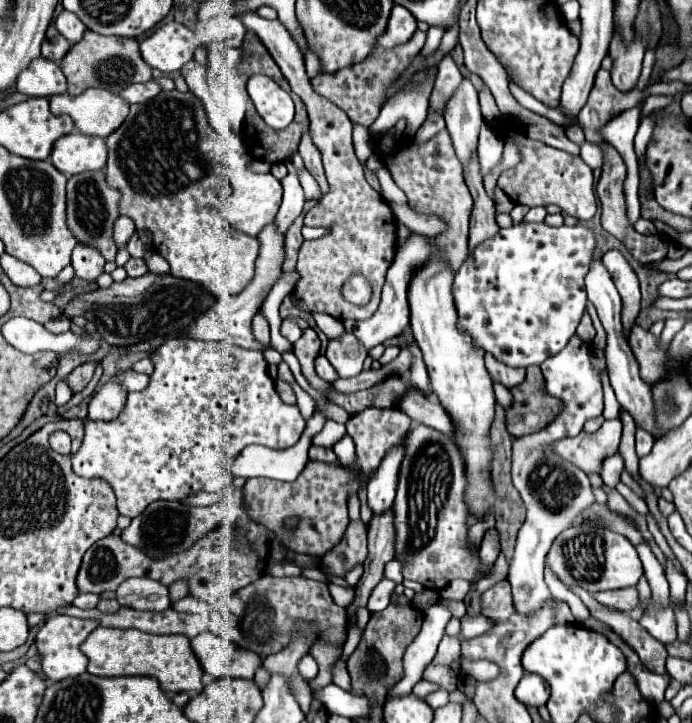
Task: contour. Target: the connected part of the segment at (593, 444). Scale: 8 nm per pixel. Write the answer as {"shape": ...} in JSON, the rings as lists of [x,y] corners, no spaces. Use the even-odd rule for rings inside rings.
{"shape":[[[606,420],[602,428],[594,434],[578,434],[576,438],[562,438],[552,444],[552,450],[576,464],[584,472],[600,472],[602,460],[612,456],[618,450],[622,436],[622,422]]]}

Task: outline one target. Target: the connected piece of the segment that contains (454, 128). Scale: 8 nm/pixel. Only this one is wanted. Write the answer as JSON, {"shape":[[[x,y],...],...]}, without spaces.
{"shape":[[[464,78],[460,90],[450,98],[446,110],[446,128],[452,136],[452,144],[456,156],[466,170],[476,148],[478,148],[478,134],[484,118],[478,106],[478,92],[470,80]]]}

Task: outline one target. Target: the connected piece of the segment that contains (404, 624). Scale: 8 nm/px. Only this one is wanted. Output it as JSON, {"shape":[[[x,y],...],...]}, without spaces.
{"shape":[[[390,604],[386,610],[372,614],[358,648],[348,658],[348,672],[352,678],[352,694],[368,696],[374,704],[384,702],[388,688],[394,686],[404,676],[402,658],[404,658],[406,648],[418,636],[420,628],[422,628],[422,612],[412,606]]]}

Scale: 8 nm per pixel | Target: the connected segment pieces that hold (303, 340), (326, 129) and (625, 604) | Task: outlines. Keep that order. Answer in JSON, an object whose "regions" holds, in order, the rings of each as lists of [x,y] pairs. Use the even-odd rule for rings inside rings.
{"regions":[[[[306,328],[302,336],[294,342],[294,354],[300,360],[302,374],[308,378],[308,382],[312,382],[312,386],[320,386],[320,390],[328,386],[328,382],[318,378],[314,372],[314,358],[320,354],[320,338],[312,328]]],[[[240,12],[236,16],[268,48],[268,52],[280,66],[282,74],[290,82],[292,92],[298,94],[306,104],[312,136],[316,146],[320,146],[326,178],[330,184],[328,194],[324,194],[322,200],[304,216],[306,226],[324,226],[332,230],[318,240],[306,240],[302,244],[298,256],[300,280],[296,282],[292,294],[294,306],[300,312],[312,316],[322,312],[338,320],[348,320],[348,318],[366,320],[378,310],[386,270],[390,268],[396,254],[396,218],[390,206],[384,202],[384,198],[366,182],[362,164],[358,162],[352,146],[352,122],[336,104],[332,104],[312,88],[310,76],[306,74],[306,66],[304,66],[304,54],[296,44],[296,40],[292,38],[292,34],[286,30],[286,26],[280,20],[266,20],[256,12]],[[354,272],[368,276],[368,280],[372,282],[372,302],[368,304],[368,310],[344,302],[340,294],[340,286],[344,284],[348,274]]],[[[624,588],[624,590],[612,590],[612,592],[598,592],[598,602],[616,608],[622,612],[632,612],[638,606],[638,592],[636,588]]]]}

